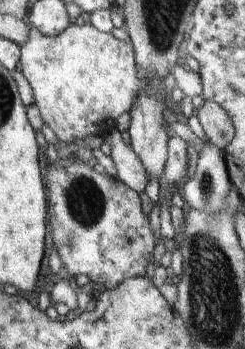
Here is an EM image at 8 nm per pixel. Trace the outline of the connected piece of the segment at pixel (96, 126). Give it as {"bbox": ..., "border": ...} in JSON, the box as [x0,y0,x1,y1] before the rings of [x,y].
{"bbox":[19,23,161,145],"border":[[[71,23],[54,37],[43,36],[30,26],[29,40],[20,46],[19,70],[31,85],[41,119],[67,145],[89,135],[105,137],[125,112],[130,112],[137,94],[161,100],[157,86],[141,78],[129,41],[101,32],[93,25]]]}

